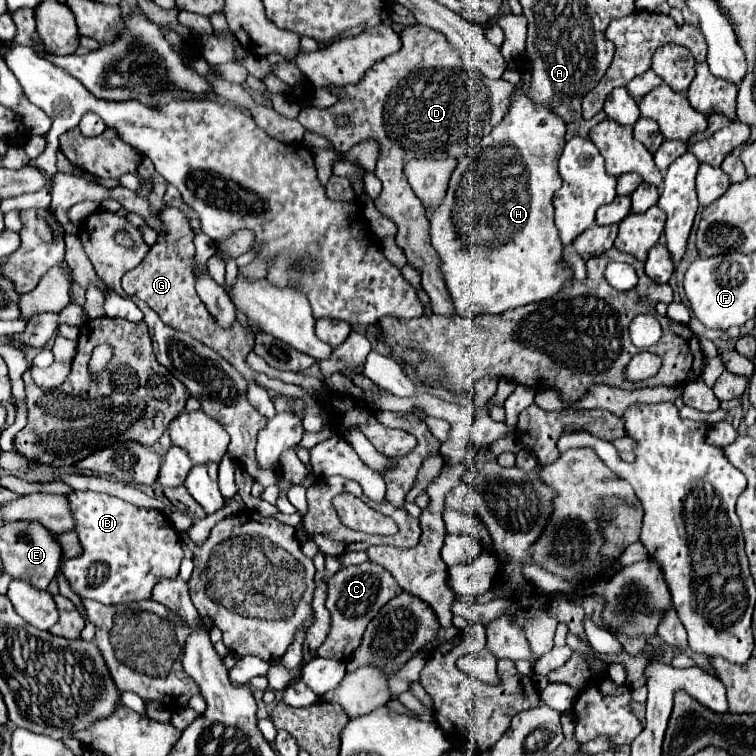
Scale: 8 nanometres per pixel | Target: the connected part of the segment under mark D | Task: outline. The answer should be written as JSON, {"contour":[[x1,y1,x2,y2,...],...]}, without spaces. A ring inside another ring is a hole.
{"contour":[[421,24,405,26,401,42,401,50,377,62,365,74,361,84,331,88,337,96,341,96,339,104,325,110,313,106,303,108,297,120,307,132,325,136,339,152,349,152,355,144,365,140,375,140,379,144,375,174,383,182,383,190,375,200,375,208,397,224,397,244,403,248,411,266,421,270,421,284,431,298,431,312,439,316,453,316,455,308,441,274,441,262,429,244,425,212,417,210,421,202,405,180,405,164,413,158,461,158,505,118,517,86,507,80,461,74,461,58,447,44,445,36],[335,114,349,114,349,126,339,128,335,124]]}

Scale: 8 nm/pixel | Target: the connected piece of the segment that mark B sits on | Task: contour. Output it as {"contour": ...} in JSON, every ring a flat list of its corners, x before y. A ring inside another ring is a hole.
{"contour":[[73,490,65,494,65,498,83,550,79,556,63,564,63,574,69,580,75,594,79,594,81,598,93,598,101,604,129,604,129,602,149,600,155,584,161,582,163,578,167,580,177,578,179,564,183,560,181,538,161,512,139,508,121,498,93,492,93,490,85,490,85,492]]}

